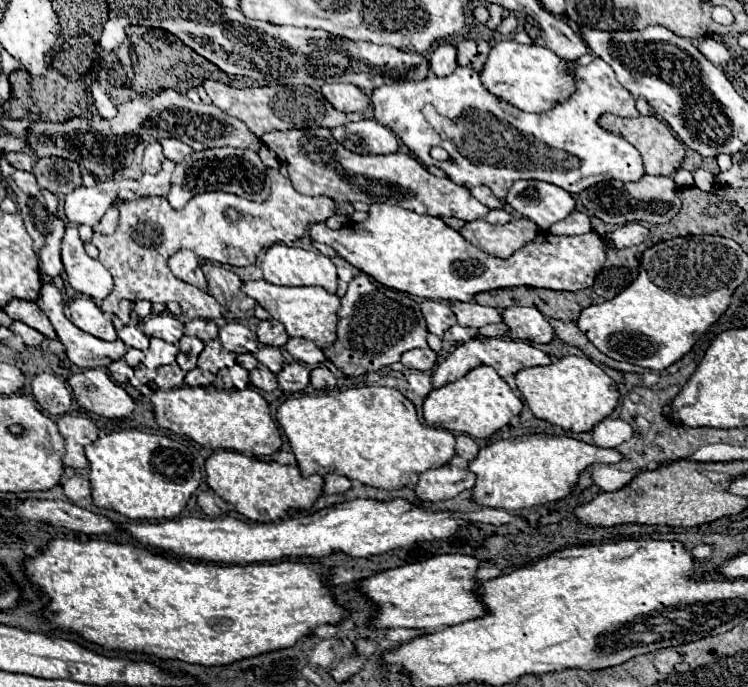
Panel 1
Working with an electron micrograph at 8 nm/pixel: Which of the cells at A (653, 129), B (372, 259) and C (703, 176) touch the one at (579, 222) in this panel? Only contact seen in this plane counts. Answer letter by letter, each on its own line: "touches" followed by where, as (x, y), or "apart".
A: apart
B: touches (568, 236)
C: apart

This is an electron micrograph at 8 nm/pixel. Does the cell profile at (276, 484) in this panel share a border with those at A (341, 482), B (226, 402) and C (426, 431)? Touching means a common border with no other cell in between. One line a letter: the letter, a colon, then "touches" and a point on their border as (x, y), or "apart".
A: touches (323, 484)
B: touches (243, 453)
C: touches (309, 475)

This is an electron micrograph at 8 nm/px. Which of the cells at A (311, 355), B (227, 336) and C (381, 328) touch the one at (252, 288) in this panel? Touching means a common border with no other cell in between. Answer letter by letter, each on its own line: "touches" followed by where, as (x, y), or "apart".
A: touches (309, 340)
B: apart
C: touches (336, 326)

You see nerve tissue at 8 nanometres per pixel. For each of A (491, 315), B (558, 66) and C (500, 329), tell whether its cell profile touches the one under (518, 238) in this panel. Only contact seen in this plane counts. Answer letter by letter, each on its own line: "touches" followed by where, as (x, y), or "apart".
A: apart
B: apart
C: apart

